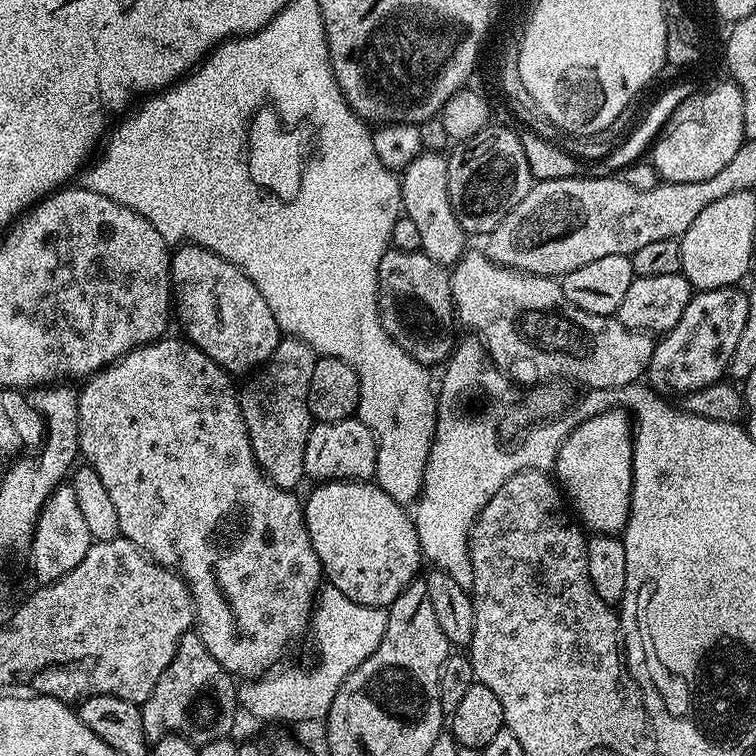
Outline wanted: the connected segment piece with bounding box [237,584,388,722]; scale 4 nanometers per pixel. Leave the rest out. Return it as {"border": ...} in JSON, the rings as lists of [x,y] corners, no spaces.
{"border":[[[325,585],[317,595],[317,601],[313,609],[313,618],[310,625],[312,635],[316,642],[318,660],[312,668],[306,670],[296,666],[279,665],[263,676],[247,679],[237,687],[237,701],[244,709],[260,720],[286,720],[288,722],[310,722],[325,719],[330,710],[338,686],[349,676],[353,668],[356,668],[366,660],[378,648],[382,635],[385,634],[388,621],[385,609],[362,606],[347,598],[340,590],[332,585]]]}

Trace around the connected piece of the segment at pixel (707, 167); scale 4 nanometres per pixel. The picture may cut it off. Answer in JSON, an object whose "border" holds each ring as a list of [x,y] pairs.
{"border":[[[734,82],[716,84],[700,101],[689,99],[678,106],[650,148],[650,163],[661,181],[669,184],[702,182],[714,178],[744,145],[742,90]]]}

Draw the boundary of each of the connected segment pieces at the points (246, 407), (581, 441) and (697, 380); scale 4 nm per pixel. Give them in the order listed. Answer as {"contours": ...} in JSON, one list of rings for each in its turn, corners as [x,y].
{"contours":[[[[281,339],[271,360],[239,393],[240,409],[256,461],[279,488],[295,489],[295,484],[305,479],[306,442],[314,423],[308,405],[310,374],[314,374],[317,359],[317,353],[306,342]]],[[[611,408],[579,421],[558,450],[554,479],[571,511],[589,533],[620,534],[628,525],[632,509],[633,435],[634,424],[629,413]]],[[[743,287],[706,288],[697,291],[686,306],[686,310],[682,310],[682,318],[678,318],[676,325],[656,340],[656,349],[648,363],[647,383],[665,398],[676,398],[672,396],[683,398],[694,390],[702,390],[711,384],[721,383],[734,358],[738,338],[742,338],[742,330],[746,326],[746,318],[749,314],[748,294]]]]}

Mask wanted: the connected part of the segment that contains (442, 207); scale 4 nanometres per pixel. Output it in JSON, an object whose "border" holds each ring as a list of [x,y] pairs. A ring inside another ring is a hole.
{"border":[[[444,152],[420,153],[410,166],[402,169],[400,176],[400,202],[403,215],[409,216],[422,237],[420,251],[431,260],[445,266],[454,266],[464,255],[466,233],[450,206],[448,189],[448,157]]]}

